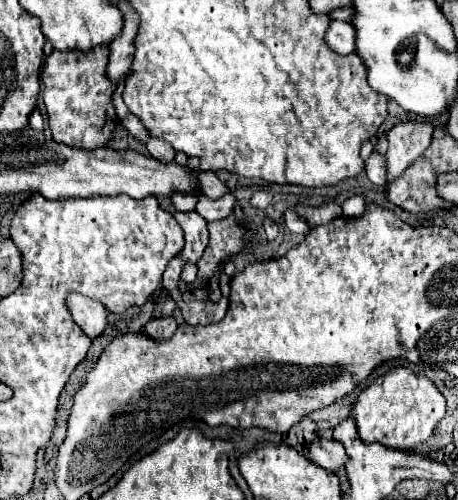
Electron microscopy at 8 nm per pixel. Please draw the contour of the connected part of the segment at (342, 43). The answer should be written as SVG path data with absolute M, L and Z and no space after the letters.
M331 21L325 31L325 43L337 55L343 55L343 51L355 51L353 25L345 21Z

